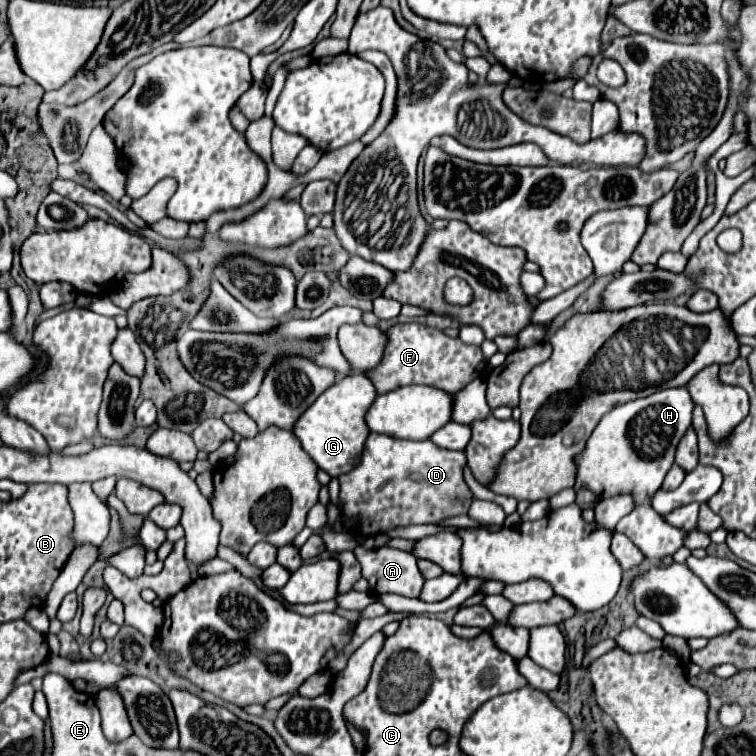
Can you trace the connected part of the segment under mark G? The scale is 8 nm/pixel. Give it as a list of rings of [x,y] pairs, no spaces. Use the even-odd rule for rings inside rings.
[[[364,373],[340,377],[296,421],[294,435],[300,439],[302,449],[330,477],[348,473],[352,467],[356,467],[360,463],[364,443],[370,435],[370,429],[366,425],[366,411],[376,401],[376,397],[378,397],[376,387],[372,387],[372,381]]]

